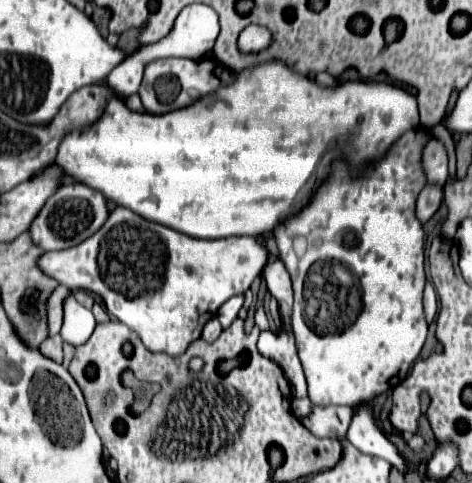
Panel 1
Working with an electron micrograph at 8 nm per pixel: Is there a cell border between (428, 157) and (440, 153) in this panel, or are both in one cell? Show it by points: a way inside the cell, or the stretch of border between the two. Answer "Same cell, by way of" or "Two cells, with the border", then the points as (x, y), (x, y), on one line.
Same cell, by way of (432, 162)

